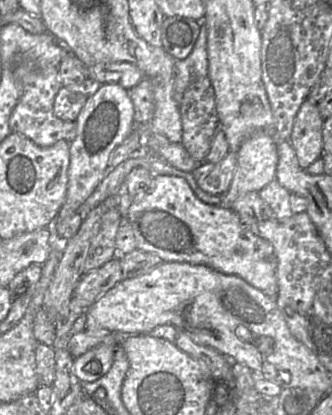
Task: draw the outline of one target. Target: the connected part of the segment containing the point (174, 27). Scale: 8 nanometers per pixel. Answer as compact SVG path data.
M165 17L162 23L163 48L175 59L186 59L201 32L199 21L187 17Z

